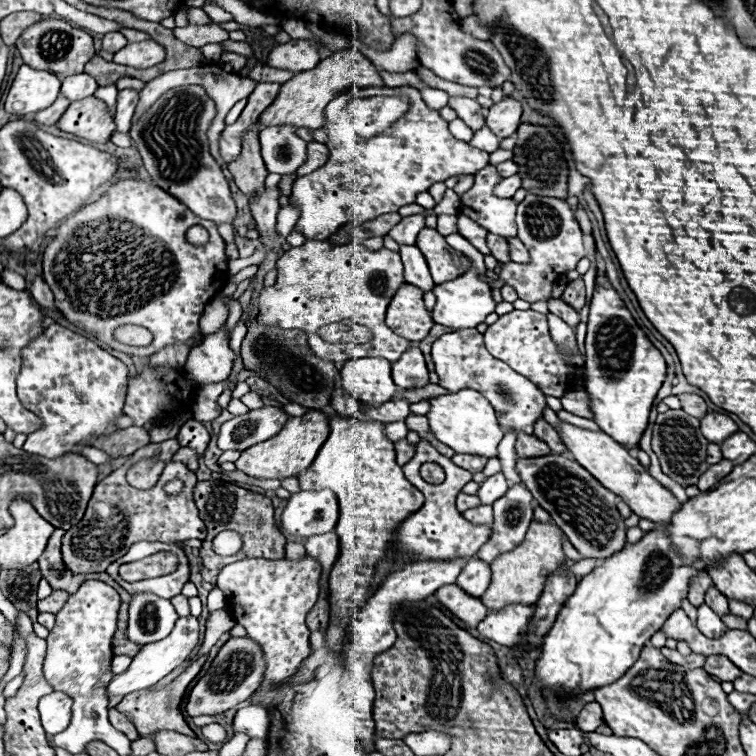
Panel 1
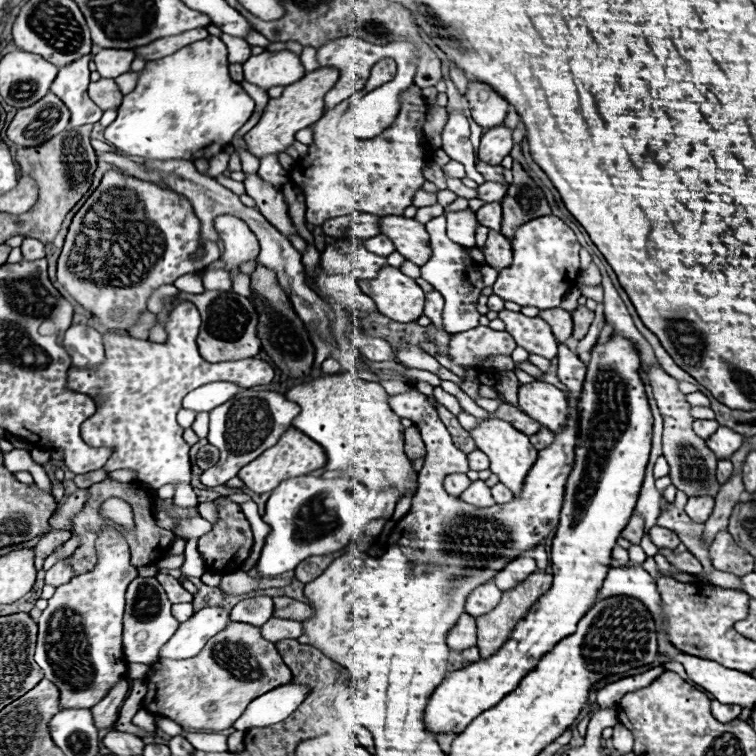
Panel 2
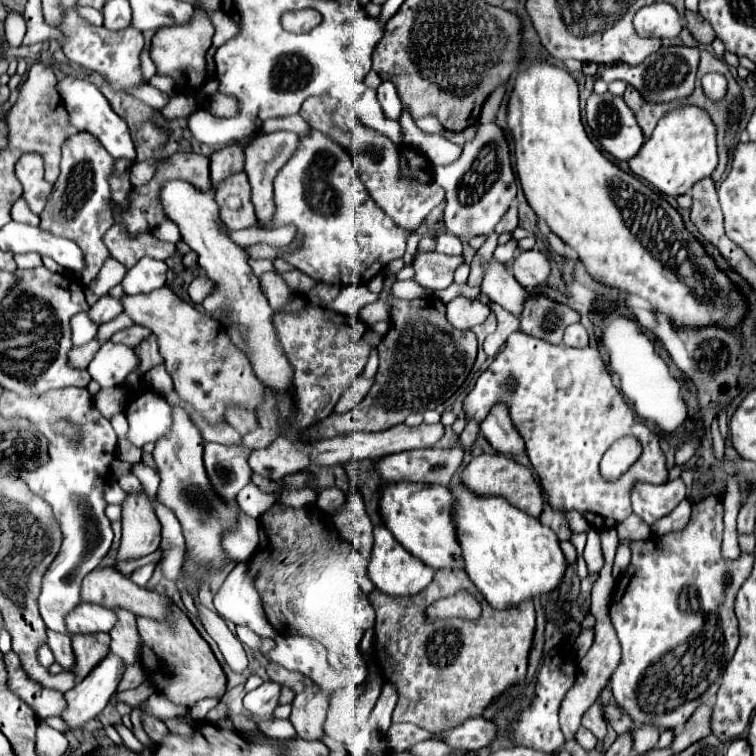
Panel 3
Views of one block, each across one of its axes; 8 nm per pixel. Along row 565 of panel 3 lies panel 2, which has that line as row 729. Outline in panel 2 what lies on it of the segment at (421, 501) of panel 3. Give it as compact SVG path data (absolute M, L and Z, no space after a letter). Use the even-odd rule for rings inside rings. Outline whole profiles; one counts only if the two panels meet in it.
M612 336L606 344L592 348L592 360L580 396L576 466L566 484L560 524L552 540L554 582L548 594L516 624L500 652L488 660L478 660L446 674L444 682L428 698L424 710L426 730L432 736L446 732L460 734L476 716L496 706L520 684L526 672L536 668L536 662L540 662L560 638L574 634L578 620L594 604L596 592L610 570L610 552L636 506L650 454L652 414L638 368L638 350L622 336Z

